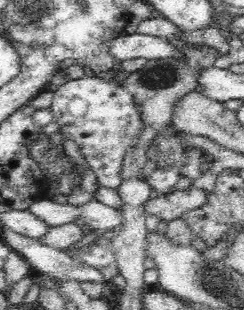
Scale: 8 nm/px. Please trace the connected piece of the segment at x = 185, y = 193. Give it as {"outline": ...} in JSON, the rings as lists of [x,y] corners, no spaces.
{"outline":[[[191,185],[187,189],[173,190],[168,195],[158,195],[145,202],[145,214],[157,216],[160,220],[179,218],[189,210],[193,210],[207,202],[209,193]]]}

